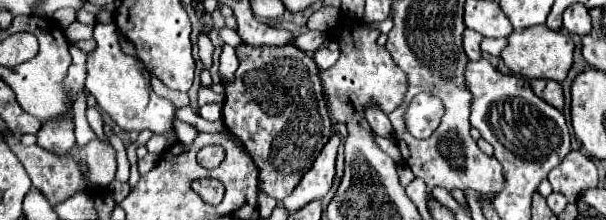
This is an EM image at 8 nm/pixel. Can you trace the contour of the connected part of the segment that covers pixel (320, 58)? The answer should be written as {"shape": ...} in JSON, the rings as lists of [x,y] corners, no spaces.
{"shape":[[[328,37],[328,39],[322,43],[322,47],[314,53],[314,61],[316,61],[316,65],[318,65],[320,71],[326,71],[328,67],[332,67],[332,65],[336,63],[338,55],[340,55],[338,43]]]}

